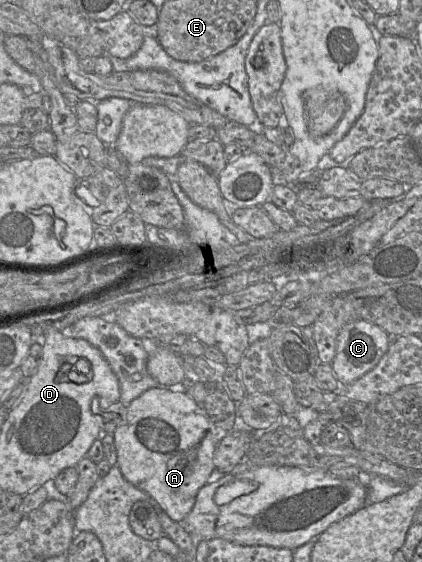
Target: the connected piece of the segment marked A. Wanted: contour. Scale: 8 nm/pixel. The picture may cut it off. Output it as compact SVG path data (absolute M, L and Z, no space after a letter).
M164 386L146 390L126 406L125 419L114 431L114 442L123 477L153 498L172 520L180 522L191 512L197 493L215 469L213 456L218 442L213 439L208 419L186 390L172 391Z

